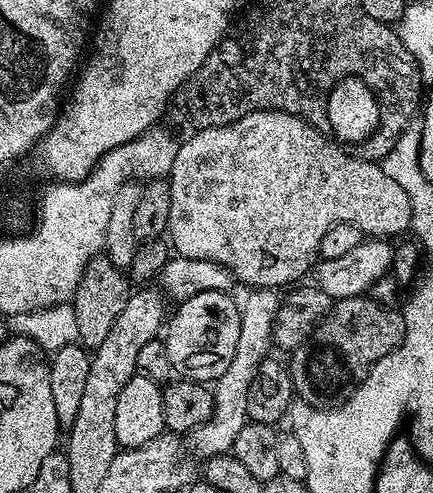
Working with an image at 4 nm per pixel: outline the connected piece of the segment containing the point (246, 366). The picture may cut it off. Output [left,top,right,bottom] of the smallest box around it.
[188,288,279,459]

